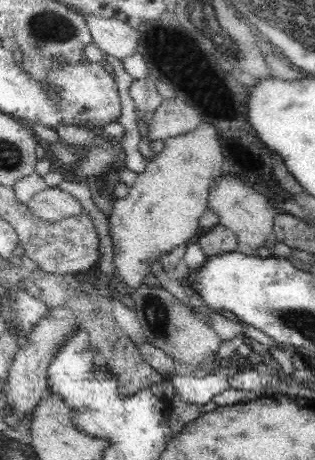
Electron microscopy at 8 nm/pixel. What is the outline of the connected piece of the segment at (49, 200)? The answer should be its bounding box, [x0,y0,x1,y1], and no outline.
[27,187,83,222]

